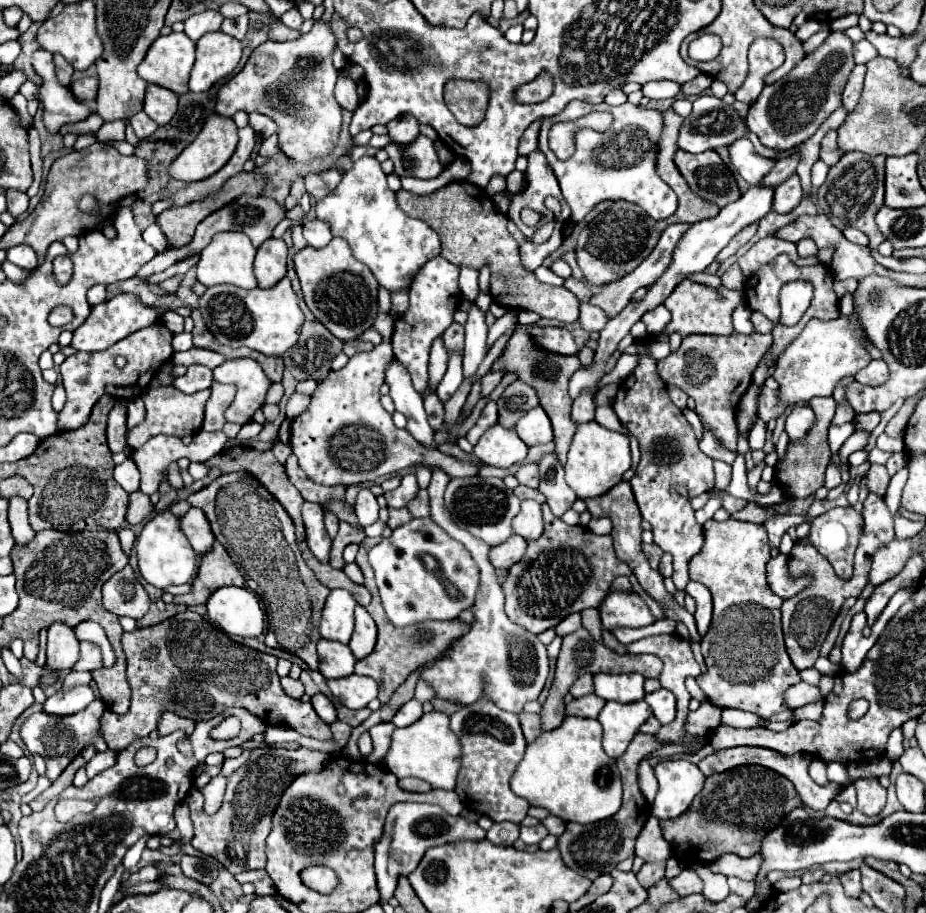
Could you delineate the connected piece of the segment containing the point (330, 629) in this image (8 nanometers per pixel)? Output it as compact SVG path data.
M331 590L321 616L321 636L349 644L349 638L353 634L353 610L355 600L347 590Z

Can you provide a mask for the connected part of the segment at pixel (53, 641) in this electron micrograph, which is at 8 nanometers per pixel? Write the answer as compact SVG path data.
M53 622L49 626L49 640L47 640L47 662L45 670L61 672L73 668L79 660L79 640L75 630L65 622Z

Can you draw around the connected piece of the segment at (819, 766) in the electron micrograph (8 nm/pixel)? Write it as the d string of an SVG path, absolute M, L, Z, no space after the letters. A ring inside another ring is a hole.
M813 758L813 762L809 764L809 774L815 782L821 782L821 784L827 784L827 762L825 760L819 760L819 758Z

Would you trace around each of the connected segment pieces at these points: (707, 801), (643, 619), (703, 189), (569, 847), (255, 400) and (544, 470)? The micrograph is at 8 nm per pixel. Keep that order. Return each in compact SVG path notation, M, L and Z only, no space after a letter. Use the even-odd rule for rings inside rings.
M737 766L721 774L711 774L687 812L673 820L661 820L659 824L681 864L711 864L727 852L737 852L739 856L757 854L763 834L775 830L775 826L801 804L795 786L781 774L763 766Z
M623 590L611 592L603 600L599 612L605 630L641 628L655 622L649 606L635 592L623 592Z
M677 150L675 166L697 196L717 204L719 208L725 208L727 204L741 198L733 172L725 166L715 150L701 154L687 154L685 150Z
M637 734L631 740L631 746L627 748L627 752L617 760L617 768L621 772L621 780L623 780L623 806L621 810L603 820L603 822L595 822L595 824L567 824L567 830L559 836L559 852L563 862L571 868L577 870L577 874L587 876L589 880L595 880L601 874L609 874L613 870L615 864L619 864L621 860L633 858L635 856L635 838L641 832L643 824L649 818L649 804L645 800L645 796L641 794L639 786L637 786L637 766L643 758L647 758L655 748L659 748L659 740L651 734Z
M251 358L227 360L213 370L213 378L223 384L235 384L237 394L231 406L225 410L225 420L235 424L247 424L257 408L263 406L271 380L261 366Z
M547 454L541 458L539 476L541 476L539 492L547 498L551 512L557 518L561 518L575 502L575 492L567 486L563 466L557 462L555 454Z

